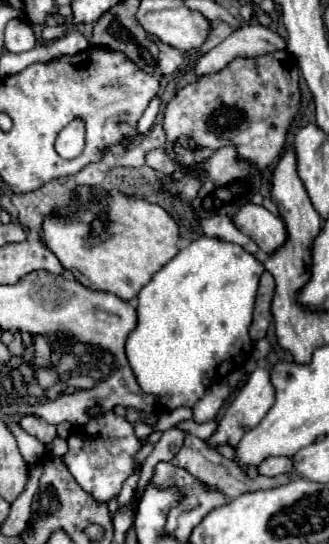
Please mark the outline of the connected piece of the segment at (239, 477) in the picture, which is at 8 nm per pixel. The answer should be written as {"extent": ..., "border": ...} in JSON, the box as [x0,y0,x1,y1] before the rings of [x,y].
{"extent":[172,434,294,498],"border":[[[192,434],[186,436],[186,442],[184,442],[182,450],[174,456],[172,462],[174,462],[176,466],[188,470],[192,476],[196,476],[198,480],[202,480],[204,484],[222,490],[228,498],[236,498],[236,496],[244,494],[244,492],[252,492],[252,490],[274,488],[274,486],[286,484],[286,482],[290,482],[290,480],[294,478],[294,474],[282,474],[282,476],[276,476],[276,478],[268,478],[268,476],[260,476],[260,474],[258,474],[256,478],[250,478],[250,476],[246,474],[246,470],[236,464],[236,460],[234,460],[234,456],[232,456],[232,450],[230,450],[230,458],[228,458],[228,456],[222,456],[220,452],[208,448],[200,438],[196,438],[196,436],[192,436]]]}

